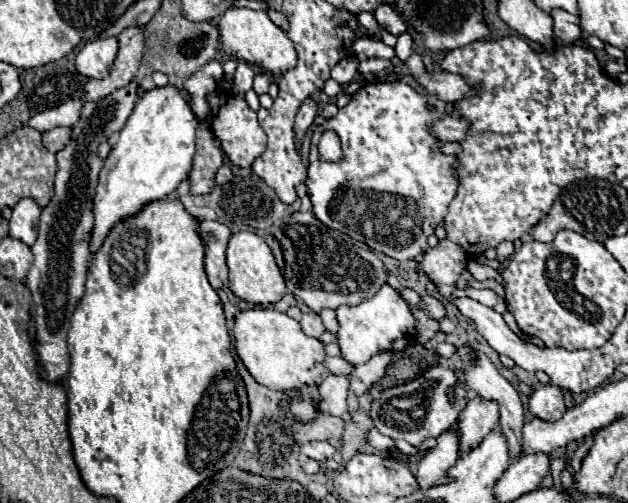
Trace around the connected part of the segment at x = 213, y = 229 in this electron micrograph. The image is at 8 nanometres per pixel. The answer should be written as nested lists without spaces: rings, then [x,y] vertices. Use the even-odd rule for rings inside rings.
[[[198,217],[198,233],[204,241],[204,269],[208,281],[214,289],[220,289],[228,283],[228,267],[226,267],[226,245],[232,237],[232,231],[220,221],[208,221]]]

